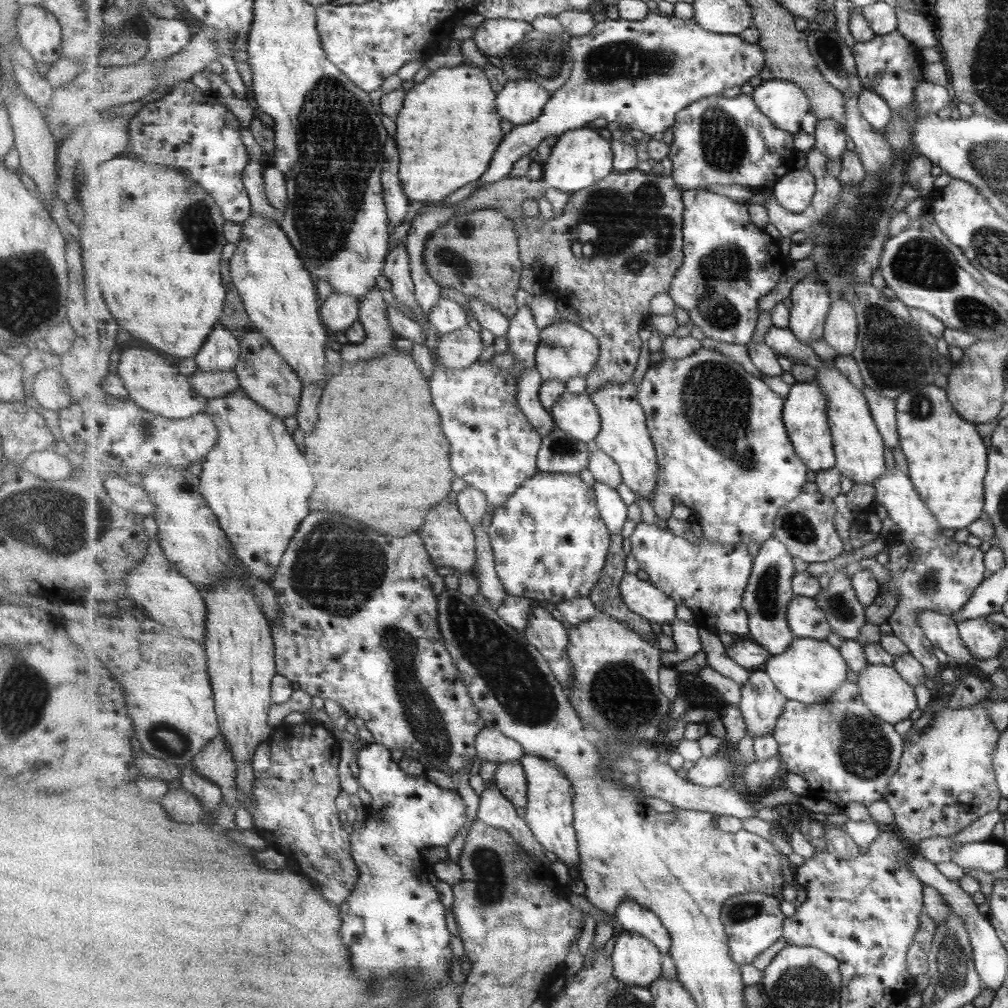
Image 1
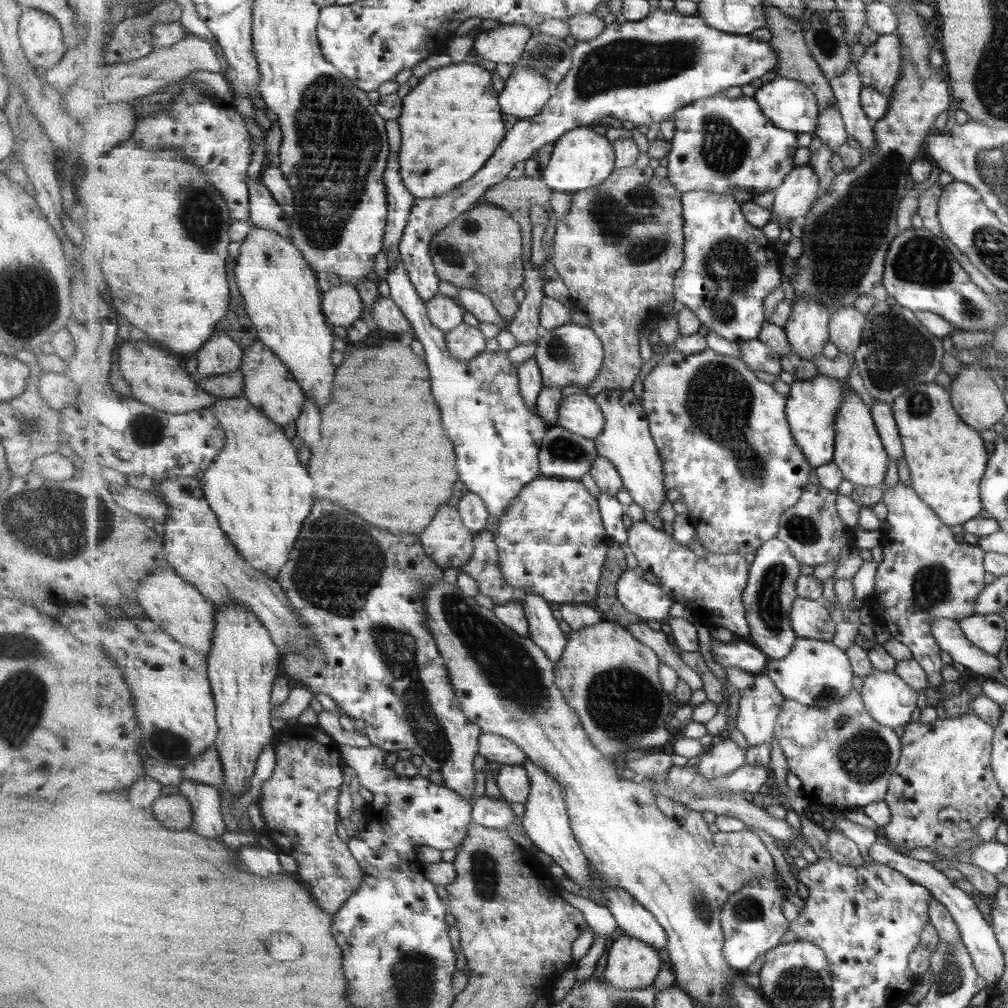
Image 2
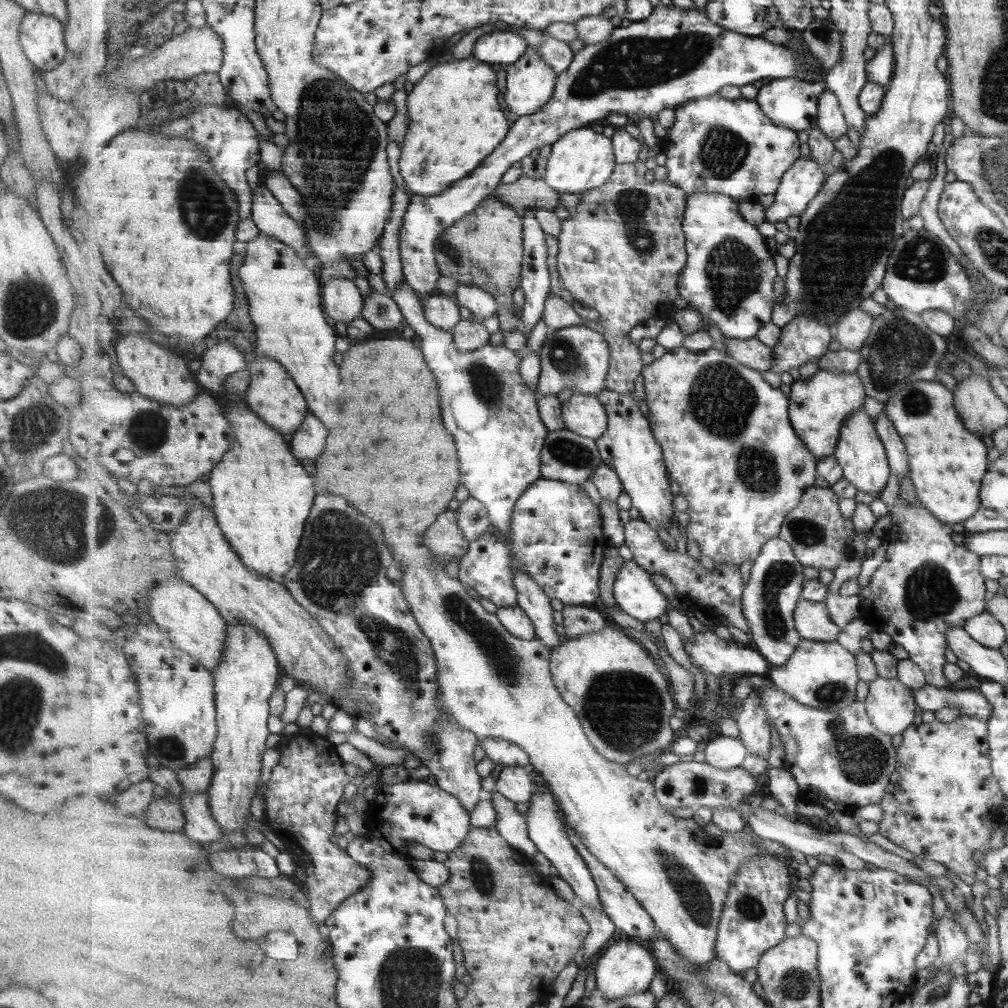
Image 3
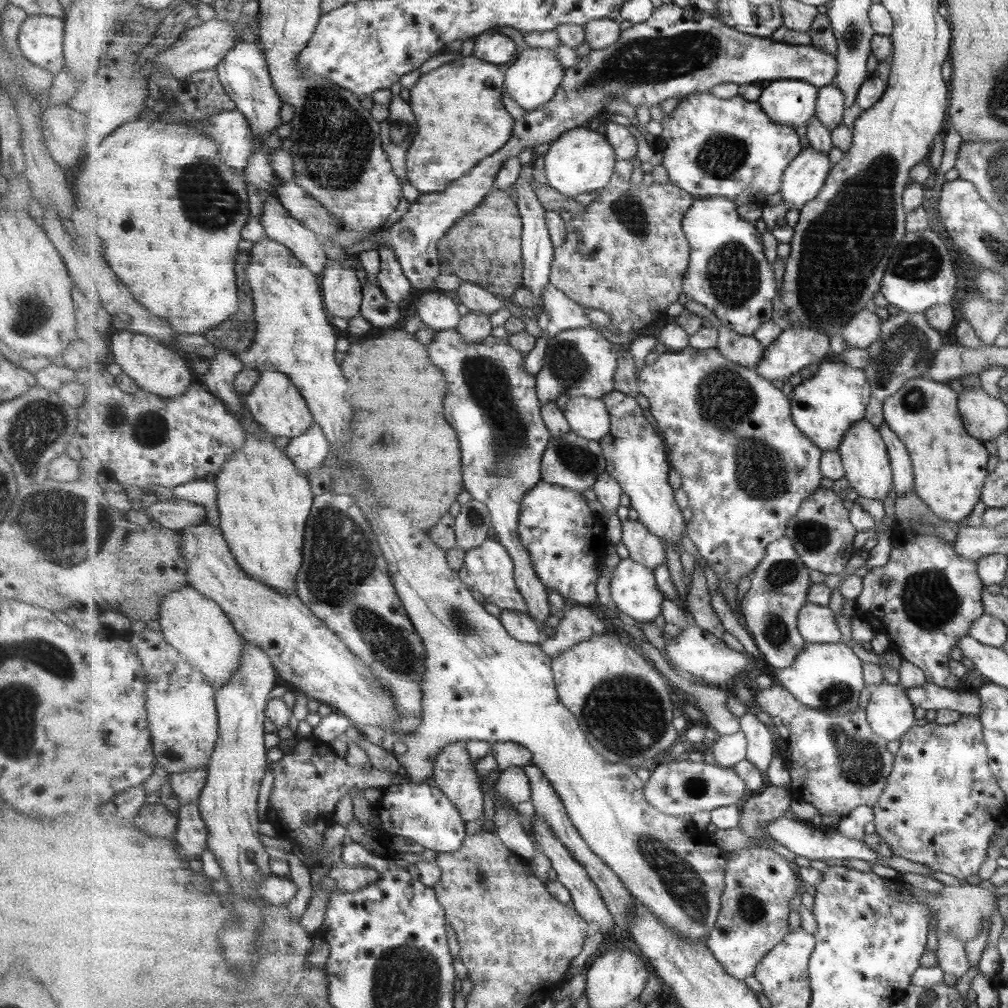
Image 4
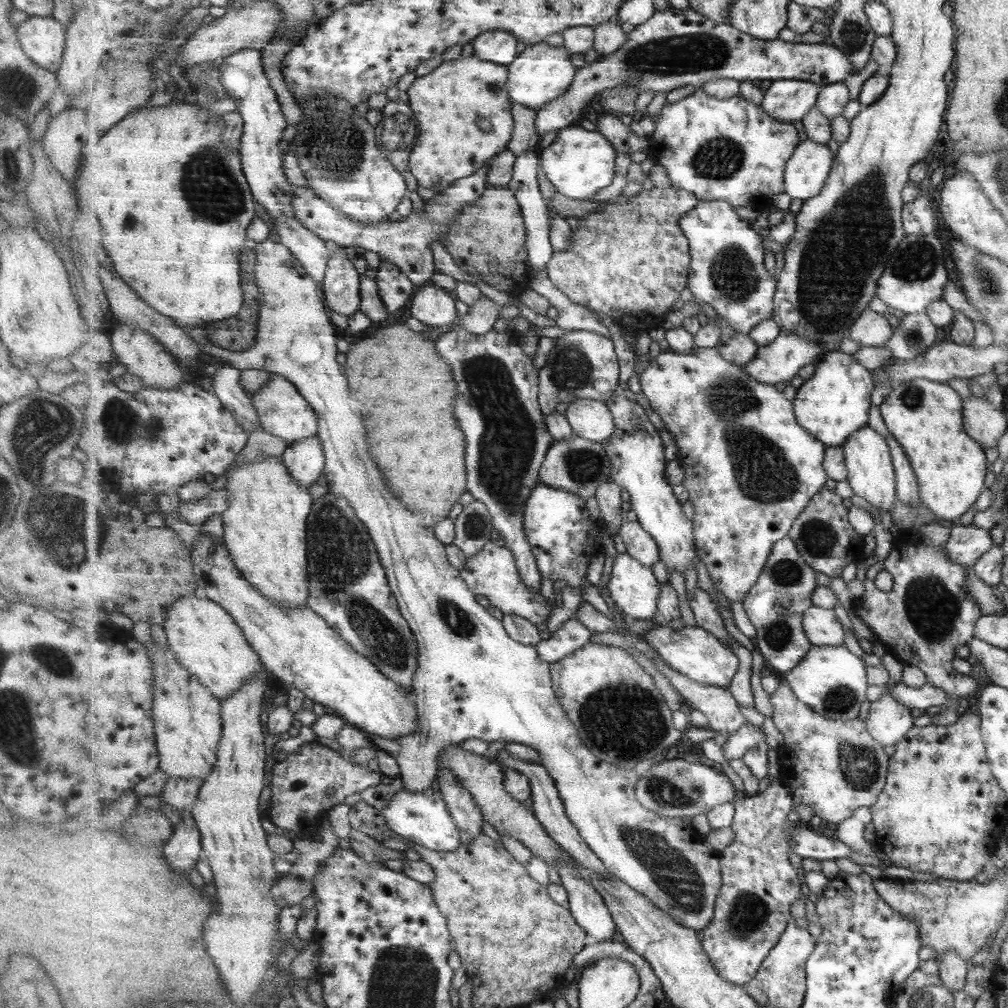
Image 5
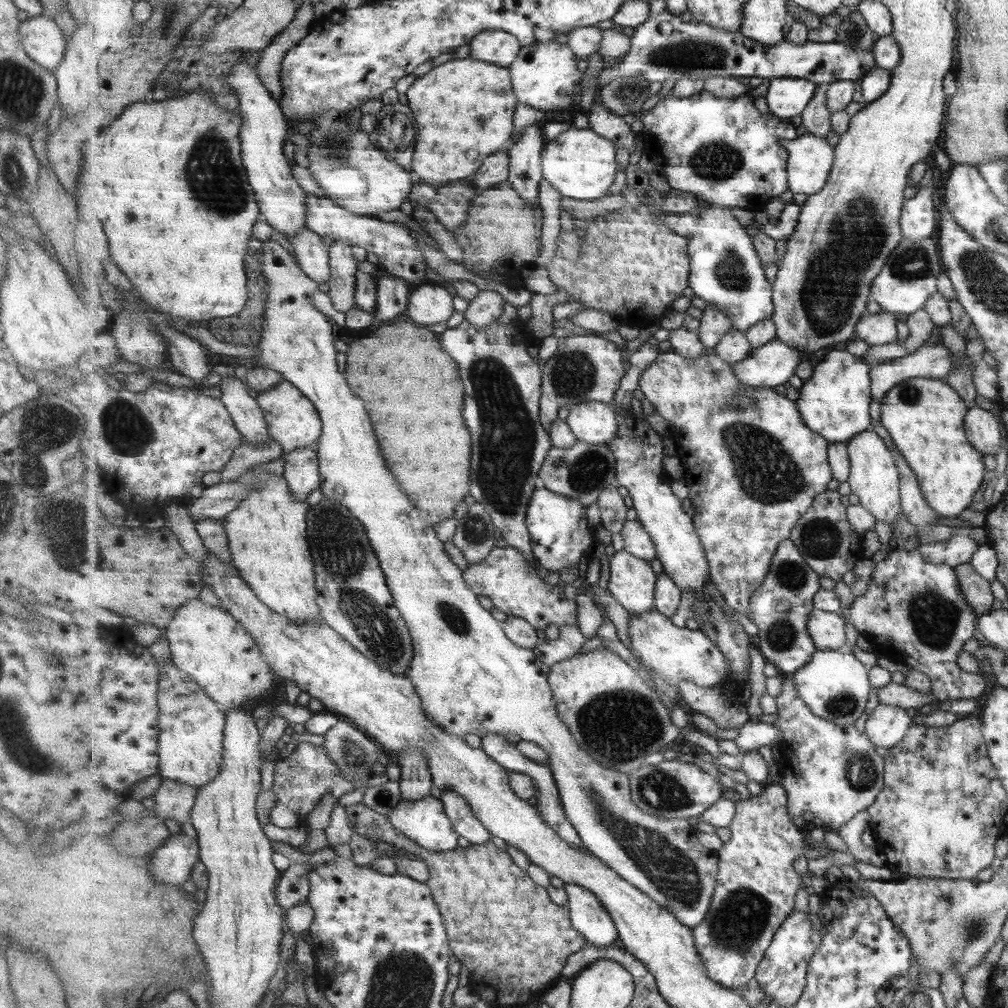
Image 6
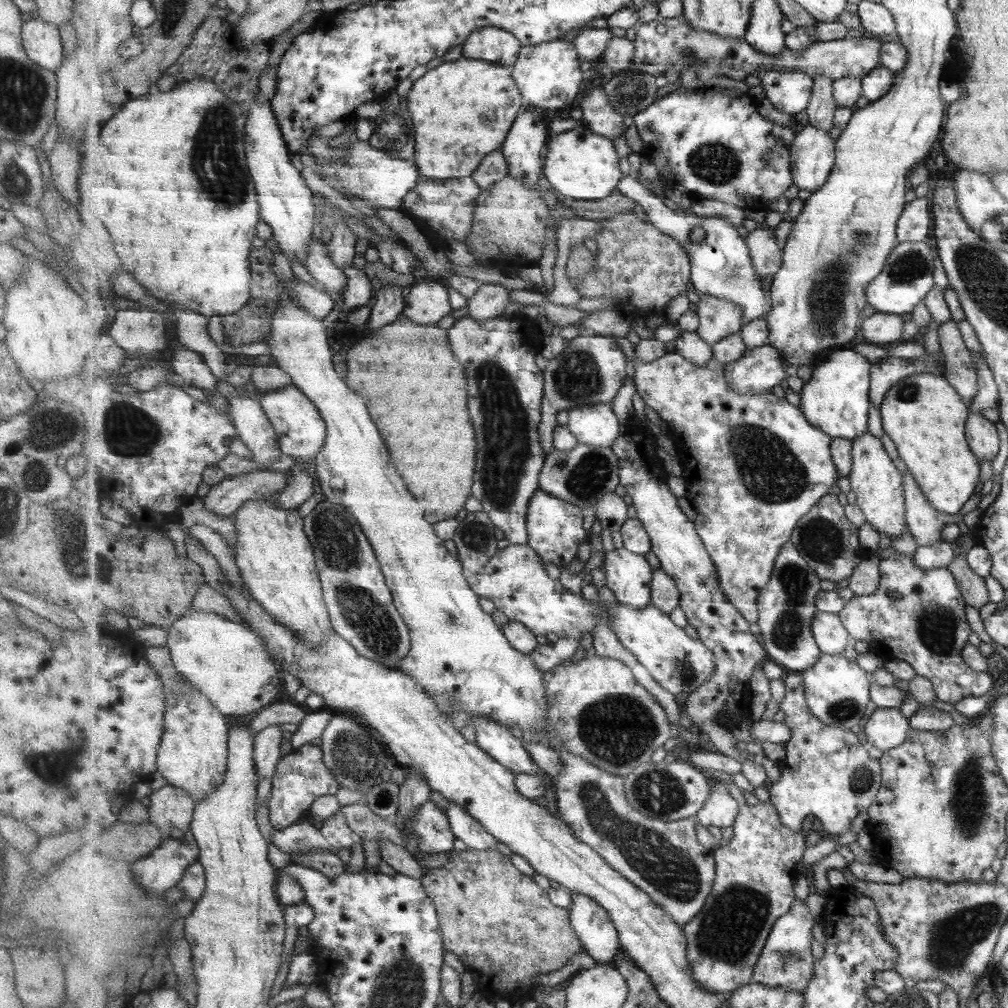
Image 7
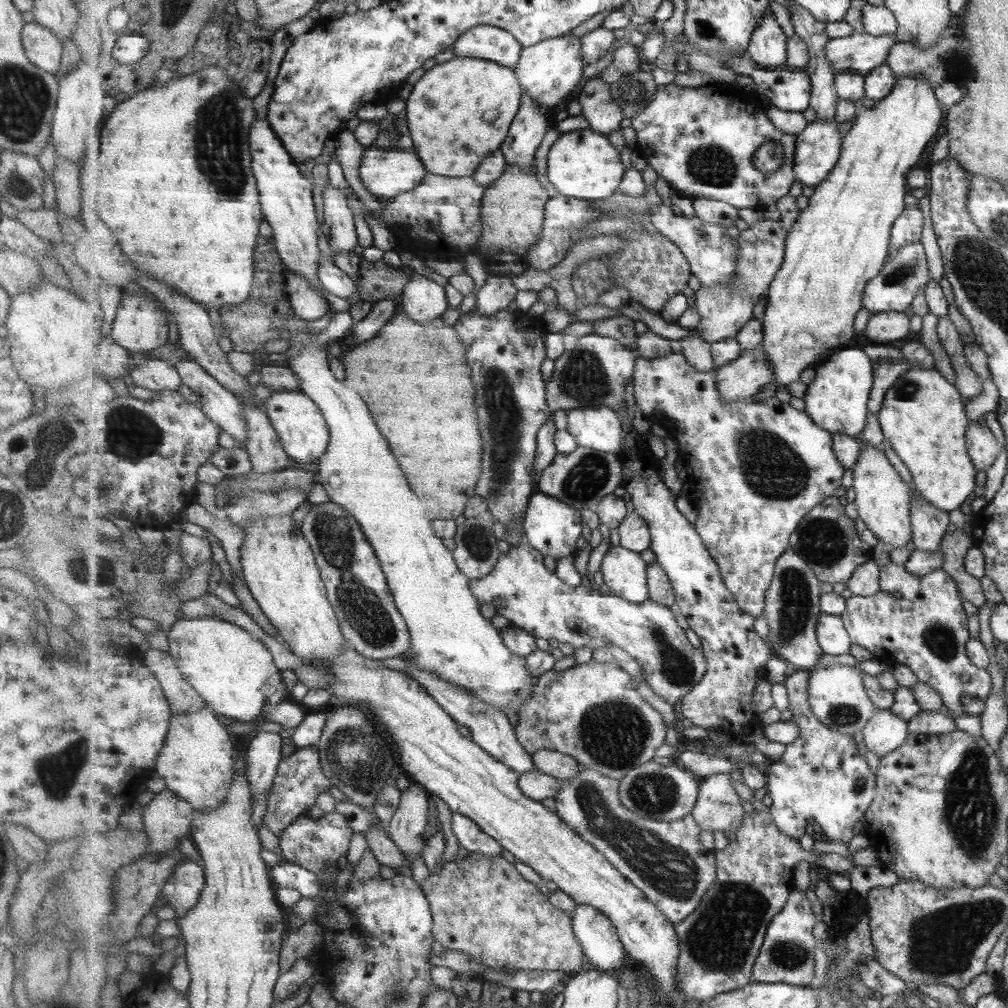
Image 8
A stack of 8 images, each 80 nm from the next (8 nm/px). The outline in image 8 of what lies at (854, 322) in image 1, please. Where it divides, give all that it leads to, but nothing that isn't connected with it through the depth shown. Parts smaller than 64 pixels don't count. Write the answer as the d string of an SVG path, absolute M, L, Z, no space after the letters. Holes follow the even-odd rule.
M903 312L873 314L863 332L872 343L883 345L893 341L906 341L911 338L909 319Z

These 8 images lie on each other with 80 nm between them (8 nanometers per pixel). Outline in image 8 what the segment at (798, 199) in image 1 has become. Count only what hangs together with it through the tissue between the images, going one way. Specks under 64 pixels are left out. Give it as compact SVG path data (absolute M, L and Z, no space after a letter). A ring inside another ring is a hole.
M817 120L799 134L794 169L797 182L816 188L838 165L844 136L837 125L836 120Z

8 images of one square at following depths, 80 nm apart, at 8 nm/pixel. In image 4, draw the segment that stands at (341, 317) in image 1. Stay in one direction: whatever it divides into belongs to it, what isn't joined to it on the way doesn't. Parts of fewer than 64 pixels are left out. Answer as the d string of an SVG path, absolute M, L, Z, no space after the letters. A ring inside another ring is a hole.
M329 261L321 277L321 285L331 317L361 315L364 292L356 270L345 268L339 261Z

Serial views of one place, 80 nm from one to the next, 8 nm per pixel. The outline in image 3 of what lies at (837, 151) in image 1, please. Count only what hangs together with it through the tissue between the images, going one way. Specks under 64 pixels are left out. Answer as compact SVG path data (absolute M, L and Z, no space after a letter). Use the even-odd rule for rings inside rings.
M827 88L820 91L819 95L819 128L823 130L825 136L829 136L835 142L837 138L847 135L849 124L847 124L839 98L832 90Z

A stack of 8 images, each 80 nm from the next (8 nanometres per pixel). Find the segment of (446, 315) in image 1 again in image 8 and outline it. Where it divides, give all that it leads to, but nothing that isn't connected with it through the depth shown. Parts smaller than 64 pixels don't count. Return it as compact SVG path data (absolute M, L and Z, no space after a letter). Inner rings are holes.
M417 273L410 274L399 304L401 310L420 323L443 317L450 307L444 286Z

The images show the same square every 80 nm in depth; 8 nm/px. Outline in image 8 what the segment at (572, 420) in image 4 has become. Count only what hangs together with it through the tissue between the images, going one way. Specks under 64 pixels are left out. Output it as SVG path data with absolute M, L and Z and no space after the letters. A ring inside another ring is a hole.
M609 407L573 409L567 412L567 430L577 439L579 446L591 447L609 453L620 453L623 446L623 424L618 411Z

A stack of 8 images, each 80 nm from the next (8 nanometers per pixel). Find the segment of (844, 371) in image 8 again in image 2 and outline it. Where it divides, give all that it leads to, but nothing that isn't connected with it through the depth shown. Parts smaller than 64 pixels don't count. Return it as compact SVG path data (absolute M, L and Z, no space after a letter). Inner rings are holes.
M821 374L809 382L797 380L791 385L786 408L787 418L790 420L795 440L815 469L834 460L838 410L842 408L849 389L851 386L845 379L835 379Z

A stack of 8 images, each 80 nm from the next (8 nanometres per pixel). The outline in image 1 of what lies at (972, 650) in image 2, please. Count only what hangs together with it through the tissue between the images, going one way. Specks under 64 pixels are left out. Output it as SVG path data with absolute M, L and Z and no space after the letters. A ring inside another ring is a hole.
M927 610L919 613L917 623L935 648L945 653L950 661L959 665L975 665L977 660L959 638L957 623L953 619Z

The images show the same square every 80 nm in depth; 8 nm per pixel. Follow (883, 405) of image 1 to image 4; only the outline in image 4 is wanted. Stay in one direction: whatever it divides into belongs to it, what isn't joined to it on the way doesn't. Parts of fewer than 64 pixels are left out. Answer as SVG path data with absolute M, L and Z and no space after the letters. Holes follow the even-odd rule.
M886 421L879 427L880 433L887 443L891 457L891 470L894 470L894 489L896 496L901 496L914 488L912 464L907 449L889 428Z

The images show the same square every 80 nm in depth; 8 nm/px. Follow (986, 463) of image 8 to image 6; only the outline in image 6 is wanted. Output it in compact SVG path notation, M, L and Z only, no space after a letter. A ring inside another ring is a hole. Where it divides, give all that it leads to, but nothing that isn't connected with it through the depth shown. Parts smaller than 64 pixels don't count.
M977 406L971 407L966 414L966 436L971 440L971 446L979 450L979 454L995 455L999 450L999 422L991 416L989 411Z

